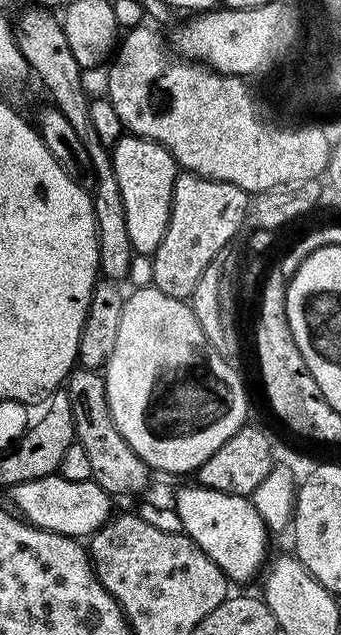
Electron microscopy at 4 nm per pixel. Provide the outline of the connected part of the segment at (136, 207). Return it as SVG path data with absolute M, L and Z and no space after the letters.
M130 133L124 134L122 139L116 141L110 154L124 202L125 224L132 252L136 256L154 256L169 225L171 198L177 174L176 161L160 143Z

